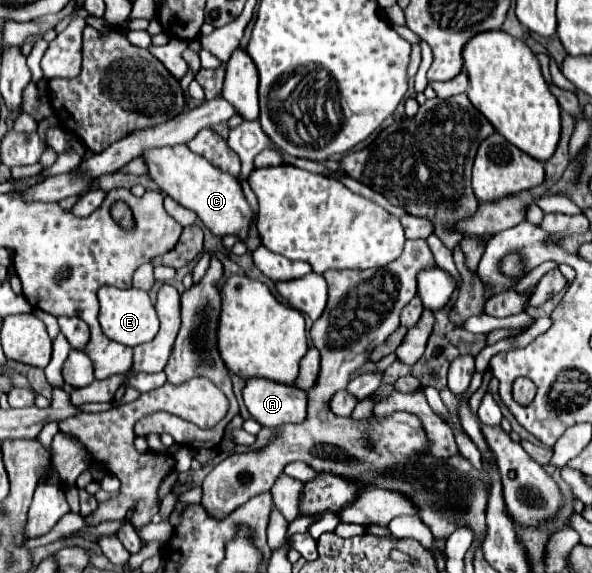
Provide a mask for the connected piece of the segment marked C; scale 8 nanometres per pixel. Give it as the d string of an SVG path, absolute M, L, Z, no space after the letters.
M185 144L165 146L145 152L145 160L149 166L149 174L159 190L171 196L175 202L193 210L199 220L211 230L215 236L237 236L241 242L247 242L249 230L253 224L253 208L249 206L239 180L233 174L227 174L215 166L211 166L205 158L193 154Z

